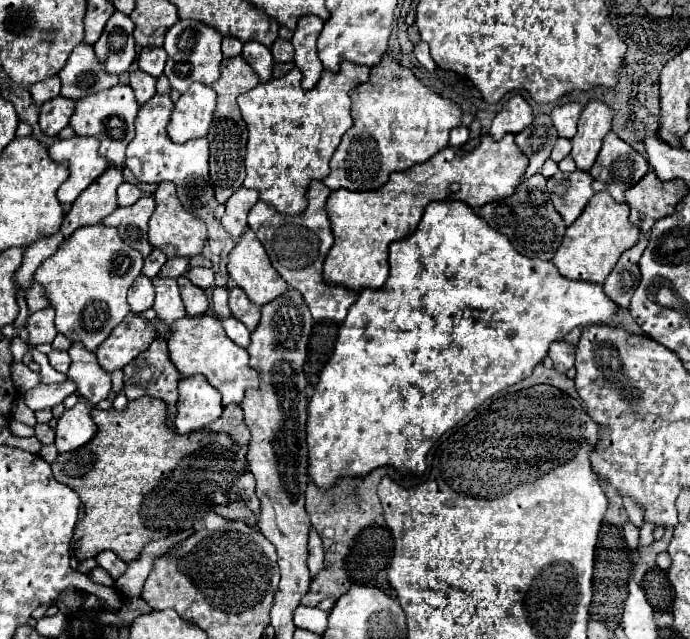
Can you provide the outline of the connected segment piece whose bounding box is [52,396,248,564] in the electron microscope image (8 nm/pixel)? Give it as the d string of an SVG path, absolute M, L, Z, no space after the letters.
M152 396L136 398L120 412L114 408L94 408L92 418L98 424L98 434L92 438L92 442L76 452L58 454L58 458L52 462L54 478L76 490L86 508L86 516L74 532L74 554L78 560L94 558L104 550L112 550L122 562L134 562L148 542L172 538L182 530L194 528L194 522L200 520L204 512L218 504L226 506L234 480L248 470L248 446L238 446L232 436L224 432L214 434L198 430L192 434L178 434L168 426L166 402Z

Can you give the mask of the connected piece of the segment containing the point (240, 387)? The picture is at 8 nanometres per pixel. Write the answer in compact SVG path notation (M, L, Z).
M210 314L182 318L182 322L178 322L178 326L174 326L170 332L168 350L180 376L188 378L190 374L204 374L208 382L222 394L222 406L242 404L246 390L258 390L258 374L248 364L248 352L232 342L226 336L222 322Z

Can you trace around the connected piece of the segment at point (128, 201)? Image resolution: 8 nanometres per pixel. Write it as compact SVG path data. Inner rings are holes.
M124 182L120 188L118 188L118 204L120 206L132 206L134 202L138 202L142 196L140 188L136 184L128 184Z

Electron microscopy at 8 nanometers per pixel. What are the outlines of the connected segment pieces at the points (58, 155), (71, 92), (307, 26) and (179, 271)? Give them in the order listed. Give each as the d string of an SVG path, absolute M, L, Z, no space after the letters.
M72 136L68 140L58 140L50 148L50 158L54 162L66 162L70 176L58 188L58 200L62 206L70 206L82 190L86 190L106 168L108 162L98 154L96 138Z
M84 42L74 48L58 76L62 80L62 96L74 102L100 90L108 90L120 82L102 70L102 64L94 58L94 48L86 46Z
M302 16L298 20L298 28L294 30L292 44L296 48L296 66L302 72L302 88L310 90L316 86L322 74L322 62L316 54L316 40L322 32L324 22L318 16Z
M170 258L170 260L166 260L166 264L162 266L158 276L160 278L178 278L178 276L182 276L186 272L186 268L188 268L186 258Z

